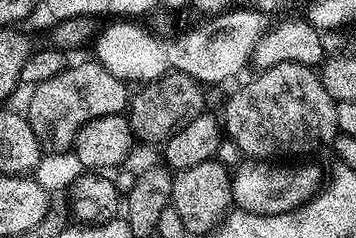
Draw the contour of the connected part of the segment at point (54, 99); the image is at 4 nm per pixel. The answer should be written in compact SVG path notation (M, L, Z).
M95 59L80 61L77 65L69 64L54 79L46 79L34 86L31 93L32 98L28 101L26 116L34 135L37 136L41 146L48 151L63 150L66 145L64 141L75 142L77 131L90 119L98 119L102 115L114 115L115 113L123 114L130 100L130 89L126 82L110 75L110 71L106 71L106 67L102 67Z

